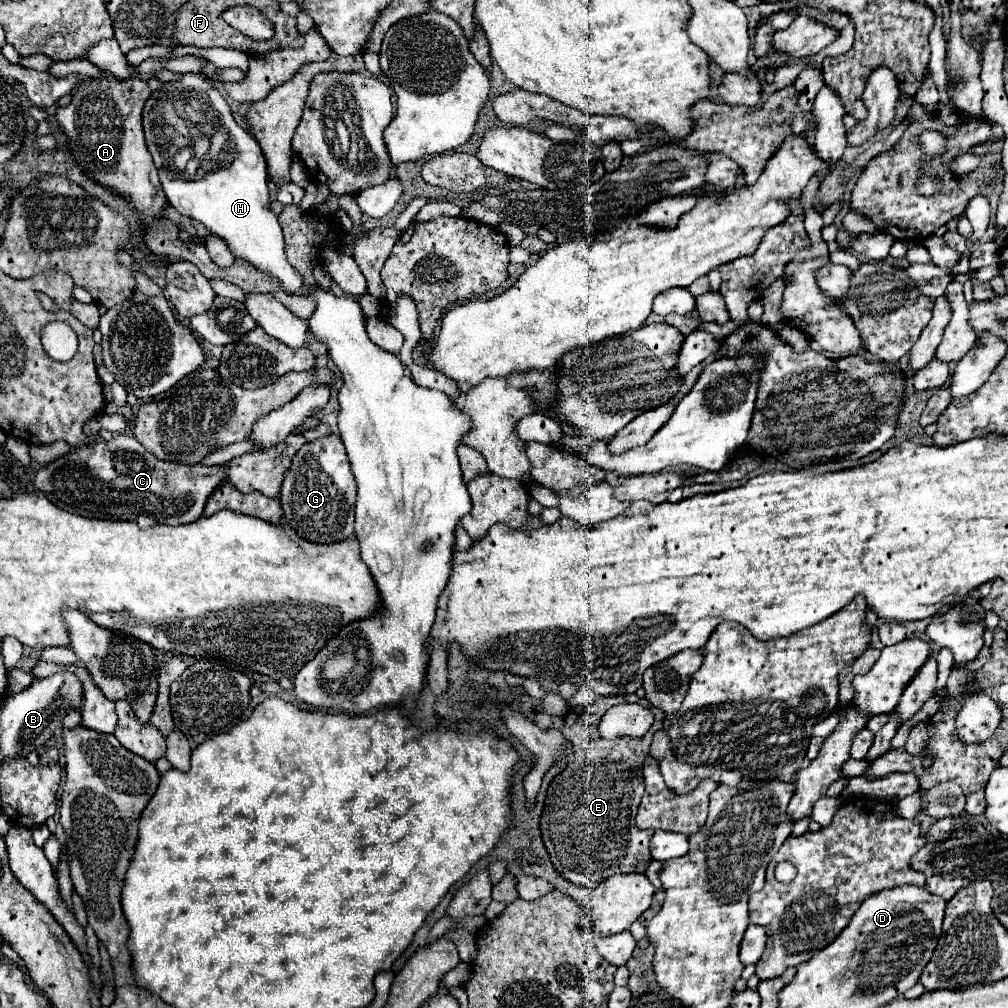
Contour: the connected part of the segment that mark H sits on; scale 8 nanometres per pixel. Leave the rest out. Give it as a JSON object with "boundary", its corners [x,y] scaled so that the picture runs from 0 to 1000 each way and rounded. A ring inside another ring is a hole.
{"boundary":[[[182,73],[178,81],[166,81],[162,83],[162,89],[152,91],[150,97],[144,103],[142,109],[142,127],[144,127],[144,139],[148,145],[148,151],[152,155],[154,167],[158,171],[158,181],[164,190],[166,202],[172,204],[178,212],[188,214],[189,218],[201,220],[209,232],[221,236],[229,250],[241,258],[247,258],[253,266],[261,270],[269,270],[285,290],[293,292],[295,288],[301,290],[301,278],[295,272],[295,268],[285,260],[283,256],[283,240],[281,230],[275,220],[275,214],[267,206],[267,188],[265,188],[265,165],[261,151],[257,143],[245,133],[229,115],[229,107],[225,105],[223,97],[211,87],[211,81],[203,73]],[[164,103],[170,103],[184,119],[184,125],[188,127],[188,135],[174,137],[176,145],[170,145],[170,125],[164,123],[160,107]]]}

